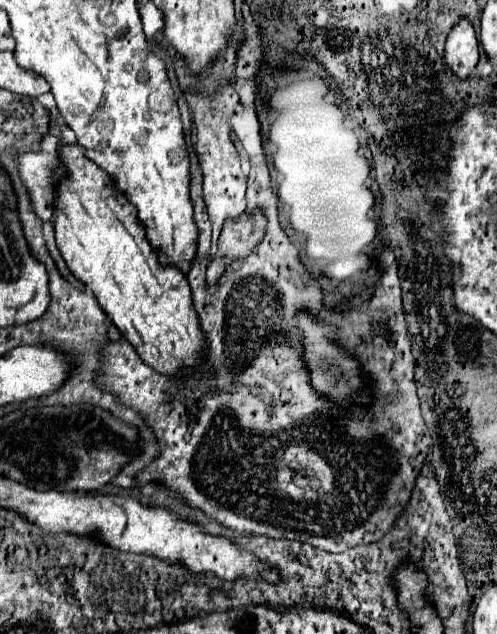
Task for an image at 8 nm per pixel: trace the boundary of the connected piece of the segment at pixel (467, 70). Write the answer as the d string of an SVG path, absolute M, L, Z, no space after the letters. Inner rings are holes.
M464 19L454 25L452 33L446 39L444 61L456 77L466 79L476 69L478 57L480 57L480 49L478 49L474 27Z

